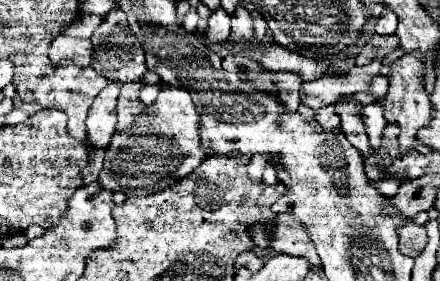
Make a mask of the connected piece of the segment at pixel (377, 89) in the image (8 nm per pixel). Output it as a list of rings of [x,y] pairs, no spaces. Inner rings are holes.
[[[376,76],[370,88],[370,94],[376,98],[384,98],[384,94],[388,92],[388,80],[384,76]]]

